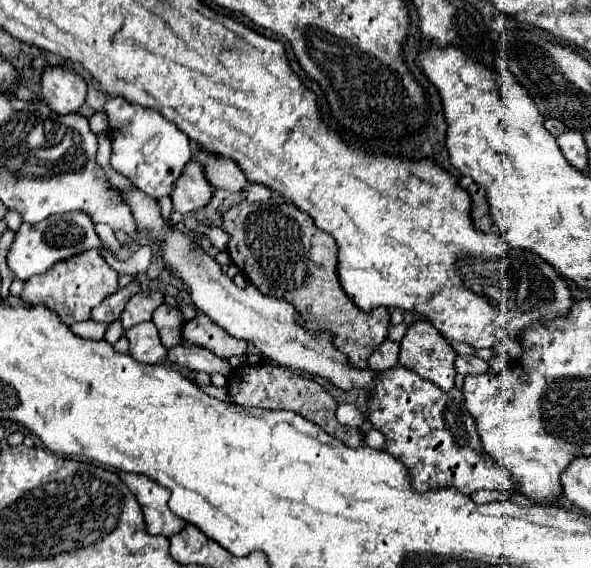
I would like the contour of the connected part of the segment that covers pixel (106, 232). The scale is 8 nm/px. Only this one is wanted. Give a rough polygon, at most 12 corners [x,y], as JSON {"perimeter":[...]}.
{"perimeter":[[96,224],[97,232],[104,246],[115,254],[123,247],[116,239],[110,226]]}

